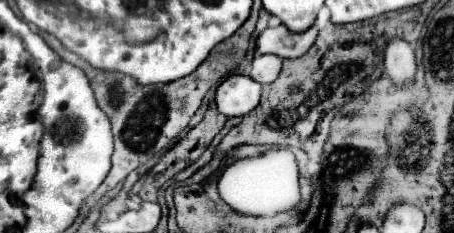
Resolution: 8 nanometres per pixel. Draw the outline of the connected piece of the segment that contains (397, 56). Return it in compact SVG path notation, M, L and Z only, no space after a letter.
M391 38L385 46L385 72L395 84L407 84L415 76L413 44L403 38Z

